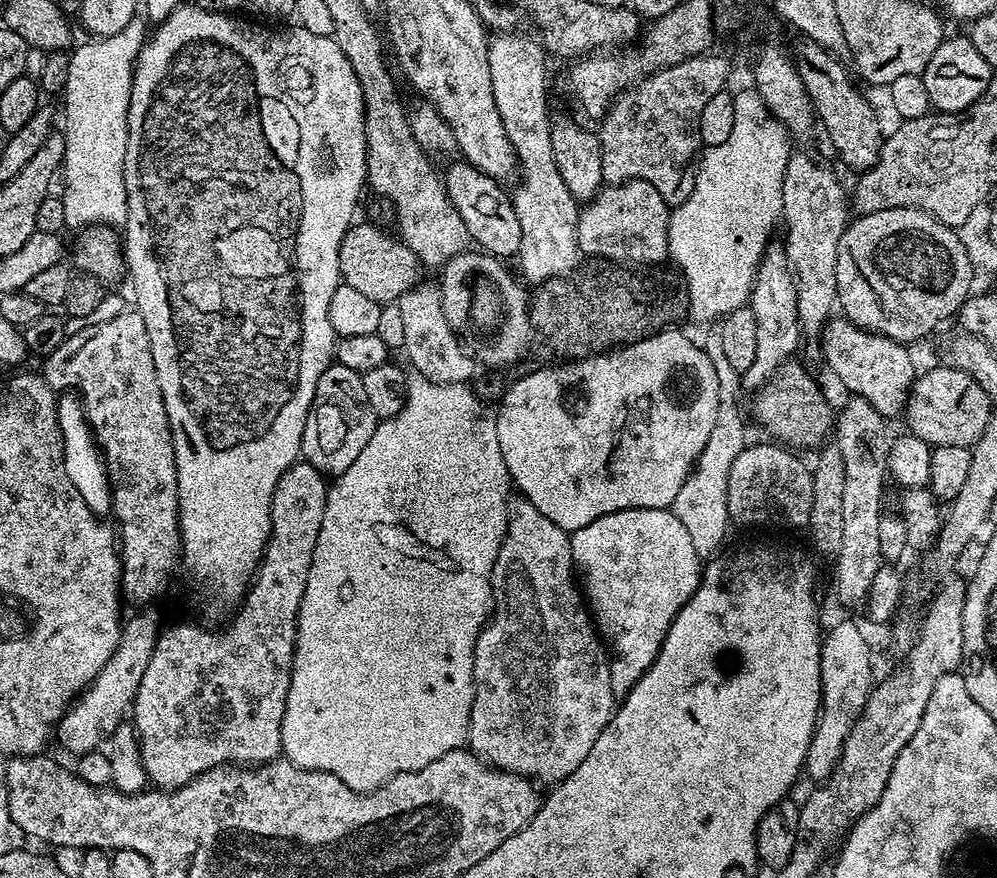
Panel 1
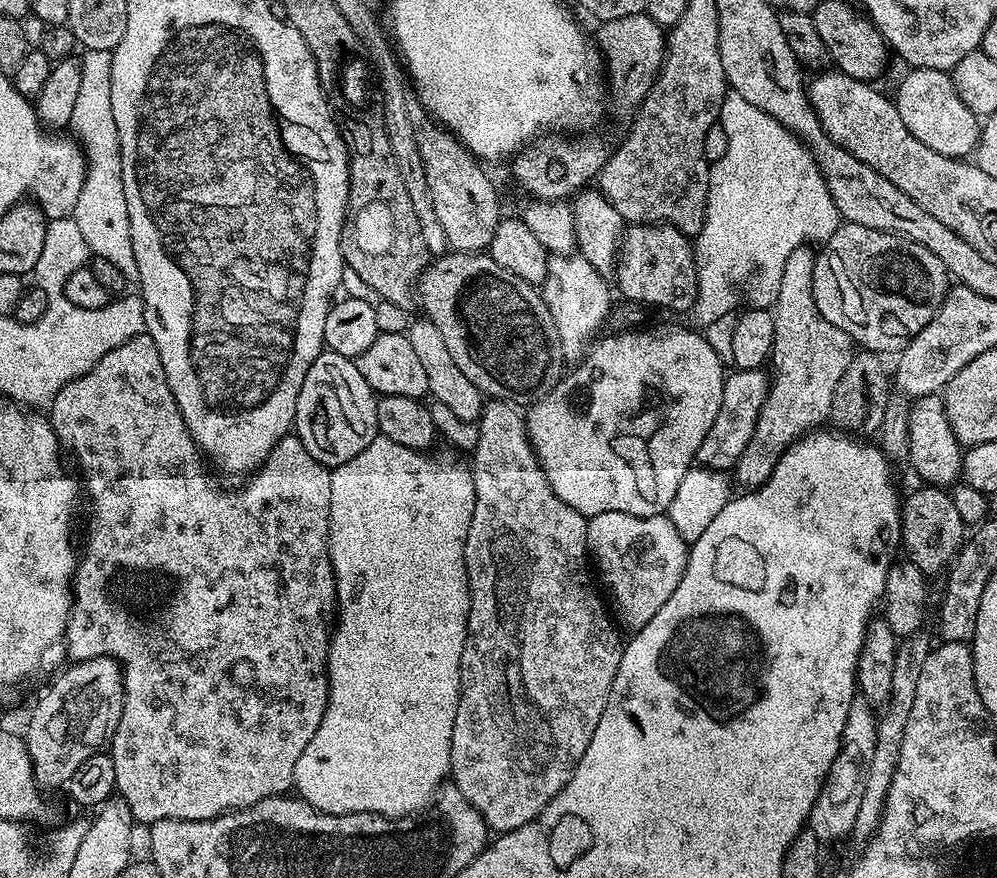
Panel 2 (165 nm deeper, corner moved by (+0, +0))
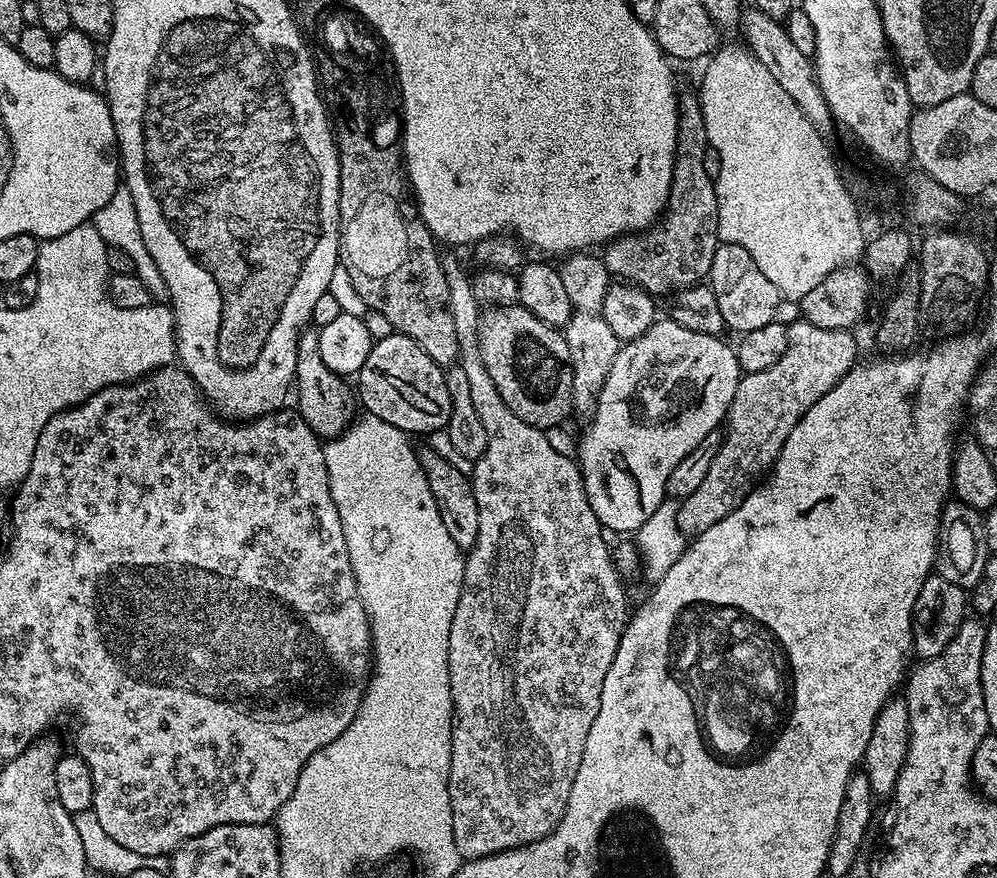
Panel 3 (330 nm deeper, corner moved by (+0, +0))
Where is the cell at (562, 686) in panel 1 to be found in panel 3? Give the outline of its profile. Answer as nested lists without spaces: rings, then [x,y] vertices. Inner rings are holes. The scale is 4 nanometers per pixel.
[[[445,255],[442,263],[446,274],[446,286],[450,290],[450,312],[454,314],[454,330],[458,338],[460,355],[458,367],[466,370],[466,379],[470,385],[470,395],[474,402],[474,410],[478,410],[478,418],[482,426],[486,426],[488,441],[486,450],[480,460],[475,461],[473,472],[470,472],[474,498],[478,498],[478,542],[467,553],[464,561],[464,577],[462,578],[462,594],[458,598],[458,610],[454,610],[454,622],[450,622],[450,650],[448,665],[450,666],[450,694],[452,695],[452,749],[450,750],[450,806],[452,807],[452,825],[454,826],[454,842],[458,854],[464,860],[486,858],[490,854],[505,852],[511,848],[521,848],[527,844],[546,838],[558,826],[566,806],[570,802],[570,786],[574,786],[578,766],[582,762],[582,754],[586,750],[586,738],[590,735],[590,726],[594,726],[594,718],[598,718],[598,706],[602,706],[602,682],[606,682],[606,674],[610,670],[610,662],[614,662],[614,654],[618,654],[618,642],[628,625],[630,607],[624,597],[625,581],[616,568],[610,544],[604,541],[606,529],[594,514],[584,489],[584,479],[580,473],[580,465],[564,452],[559,452],[541,429],[530,426],[530,422],[522,422],[506,402],[502,402],[502,394],[498,394],[498,386],[494,386],[494,378],[490,378],[486,370],[486,362],[482,362],[482,346],[480,345],[480,318],[482,306],[478,298],[474,298],[474,290],[469,273],[460,269],[460,264],[452,256]]]

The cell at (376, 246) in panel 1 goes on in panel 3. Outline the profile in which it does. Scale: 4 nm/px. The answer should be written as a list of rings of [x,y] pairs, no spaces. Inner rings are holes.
[[[519,304],[492,306],[480,318],[480,345],[482,346],[482,362],[486,362],[486,370],[490,378],[494,378],[494,386],[498,386],[498,394],[502,394],[502,402],[522,418],[522,422],[530,422],[530,426],[541,430],[556,428],[569,415],[573,415],[572,387],[574,374],[570,354],[574,351],[561,329],[542,322]]]

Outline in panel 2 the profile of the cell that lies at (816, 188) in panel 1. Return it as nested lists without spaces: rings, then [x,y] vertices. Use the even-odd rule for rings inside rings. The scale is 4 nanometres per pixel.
[[[808,246],[794,250],[786,266],[778,273],[780,285],[776,288],[776,308],[772,312],[774,346],[770,357],[770,387],[762,406],[762,414],[758,414],[758,426],[754,426],[754,438],[750,438],[750,446],[742,450],[734,469],[735,483],[739,487],[741,484],[741,489],[744,490],[762,487],[770,474],[774,474],[774,466],[778,466],[785,450],[801,436],[807,436],[809,432],[819,429],[823,425],[820,423],[831,417],[834,390],[838,390],[838,382],[842,382],[842,374],[846,374],[846,366],[850,366],[854,355],[854,341],[842,329],[834,326],[834,322],[826,322],[826,318],[822,318],[818,310],[814,298],[816,256],[812,250]]]

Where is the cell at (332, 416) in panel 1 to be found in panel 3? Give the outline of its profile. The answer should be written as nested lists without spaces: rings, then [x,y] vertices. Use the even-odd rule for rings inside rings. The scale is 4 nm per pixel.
[[[312,326],[305,327],[300,333],[298,350],[296,351],[296,378],[294,381],[294,396],[296,392],[296,410],[308,425],[321,438],[335,438],[349,427],[355,419],[355,408],[358,400],[348,389],[349,381],[340,376],[326,362],[322,362],[322,354],[318,350],[319,331]]]

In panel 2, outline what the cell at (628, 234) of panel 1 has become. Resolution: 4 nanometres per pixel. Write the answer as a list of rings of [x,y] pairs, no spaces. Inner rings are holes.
[[[634,224],[620,242],[620,255],[614,282],[620,286],[625,301],[641,306],[653,304],[672,312],[691,313],[698,298],[698,274],[694,244],[669,224]]]

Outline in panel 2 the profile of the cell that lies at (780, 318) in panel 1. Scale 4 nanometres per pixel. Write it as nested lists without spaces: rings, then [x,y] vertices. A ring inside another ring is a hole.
[[[758,368],[736,370],[725,379],[722,390],[722,406],[718,406],[718,418],[714,418],[714,426],[702,438],[702,446],[698,446],[695,463],[702,468],[713,468],[715,472],[728,472],[735,469],[738,458],[746,446],[750,446],[750,438],[754,438],[754,426],[758,426],[758,414],[762,414],[762,406],[766,402],[766,394],[770,387],[770,376],[767,371]]]

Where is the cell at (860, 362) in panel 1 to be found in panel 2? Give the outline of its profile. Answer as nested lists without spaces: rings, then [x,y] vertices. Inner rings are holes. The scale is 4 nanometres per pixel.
[[[939,393],[917,397],[911,403],[908,410],[908,433],[910,442],[907,463],[912,464],[913,470],[924,479],[921,481],[925,485],[947,489],[961,479],[964,461],[962,445],[950,426],[943,397]]]

